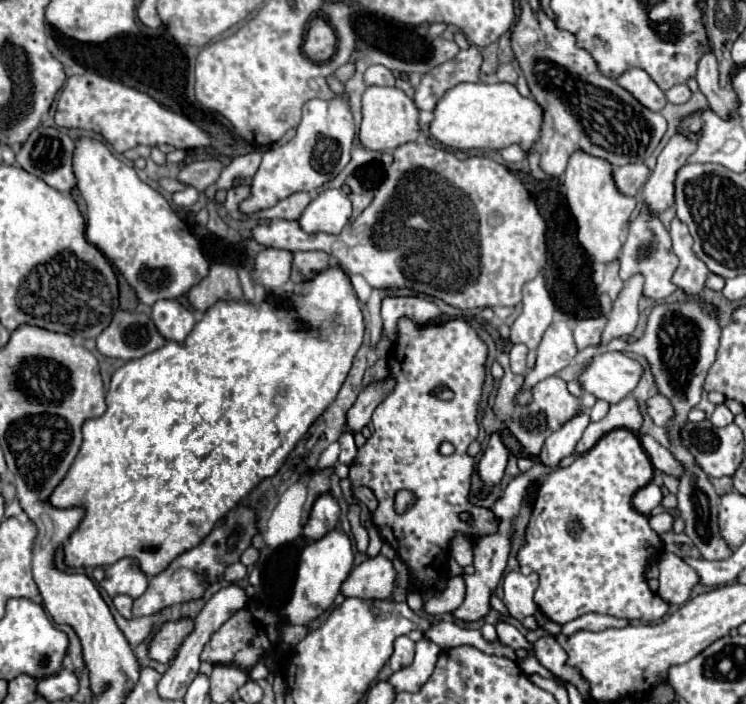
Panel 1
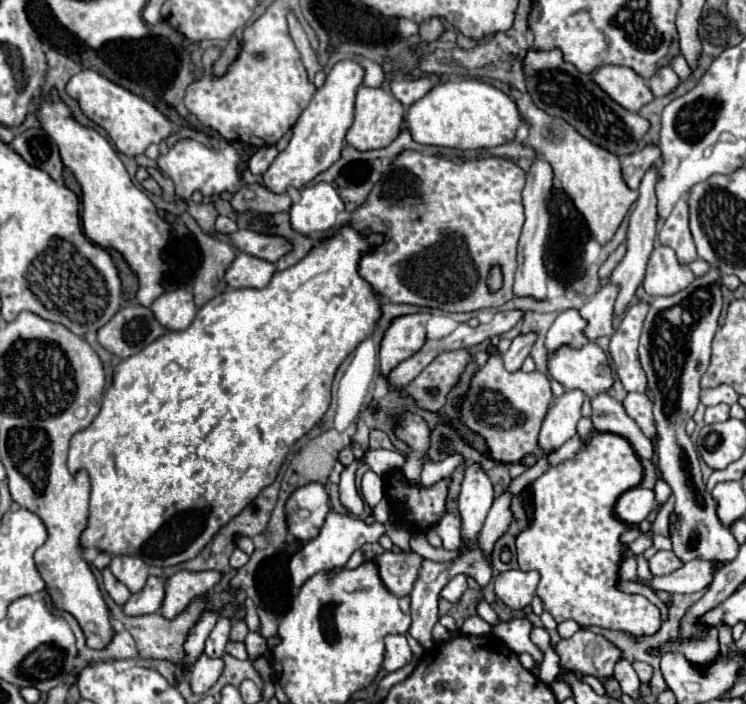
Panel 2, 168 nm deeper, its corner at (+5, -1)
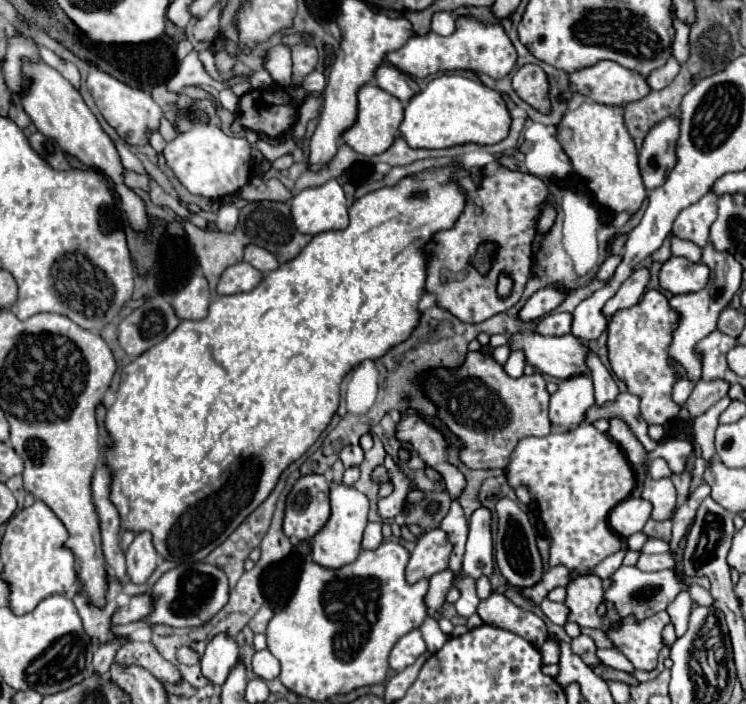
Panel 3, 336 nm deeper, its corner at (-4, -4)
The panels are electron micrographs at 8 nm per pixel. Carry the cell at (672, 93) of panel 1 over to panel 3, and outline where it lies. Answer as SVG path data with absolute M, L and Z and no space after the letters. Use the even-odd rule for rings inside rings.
M671 56L663 68L653 70L645 80L651 86L651 90L663 90L665 86L669 86L673 82L677 72L679 72L679 62L675 60L675 56Z

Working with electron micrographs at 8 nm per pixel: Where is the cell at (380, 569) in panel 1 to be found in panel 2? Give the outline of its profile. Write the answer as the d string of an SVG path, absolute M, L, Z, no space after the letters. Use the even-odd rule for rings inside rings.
M386 551L372 559L378 565L378 575L386 589L396 597L406 597L412 591L412 585L418 577L422 557L418 553L392 553Z

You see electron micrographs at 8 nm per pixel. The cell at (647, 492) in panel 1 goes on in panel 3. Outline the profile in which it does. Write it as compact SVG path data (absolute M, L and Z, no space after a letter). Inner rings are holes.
M625 498L623 502L619 502L611 512L609 512L609 526L611 530L621 536L621 538L629 538L635 532L641 532L641 528L645 526L645 522L649 520L649 504L645 504L645 500L641 498Z

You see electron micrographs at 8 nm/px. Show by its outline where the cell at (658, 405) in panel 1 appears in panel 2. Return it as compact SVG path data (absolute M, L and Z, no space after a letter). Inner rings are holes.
M628 393L628 397L624 399L624 409L640 425L644 435L654 439L656 427L654 427L654 417L652 417L652 401L648 399L648 395L646 393Z

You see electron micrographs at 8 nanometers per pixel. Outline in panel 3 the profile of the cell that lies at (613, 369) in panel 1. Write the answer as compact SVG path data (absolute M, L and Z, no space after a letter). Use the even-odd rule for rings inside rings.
M523 330L511 334L507 346L511 352L521 350L525 354L525 362L537 370L541 368L547 376L565 380L565 376L573 376L573 372L589 374L585 372L585 352L589 352L589 348L573 334L543 336L535 330Z

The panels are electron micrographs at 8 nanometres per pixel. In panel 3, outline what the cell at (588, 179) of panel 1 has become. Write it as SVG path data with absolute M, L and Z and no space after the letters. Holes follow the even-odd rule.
M581 102L577 108L571 108L563 116L561 124L557 126L557 140L571 158L575 174L587 180L593 198L601 206L609 208L613 214L619 214L623 210L633 214L639 210L641 202L647 196L647 190L639 174L633 138L625 128L619 108L597 102Z

